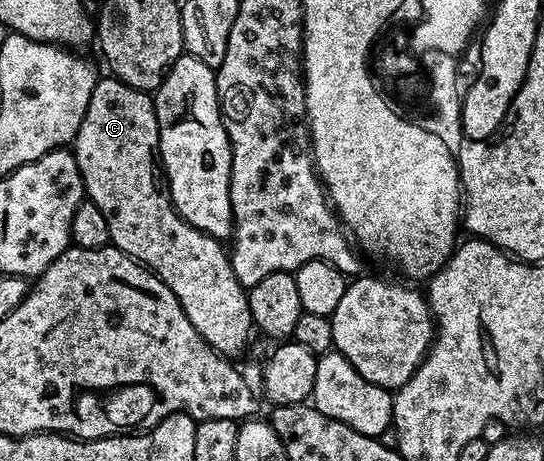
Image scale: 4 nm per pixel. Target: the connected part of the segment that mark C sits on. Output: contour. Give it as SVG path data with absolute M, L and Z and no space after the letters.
M115 78L107 79L97 79L90 94L90 106L86 106L86 114L82 118L82 126L78 126L78 134L70 145L87 199L94 201L98 210L106 214L111 243L139 264L143 264L175 294L186 318L190 318L190 326L198 330L200 337L215 352L236 358L247 346L248 335L253 335L254 332L248 293L234 274L225 245L202 230L190 226L176 213L162 175L160 127L153 97L143 88L135 88Z

